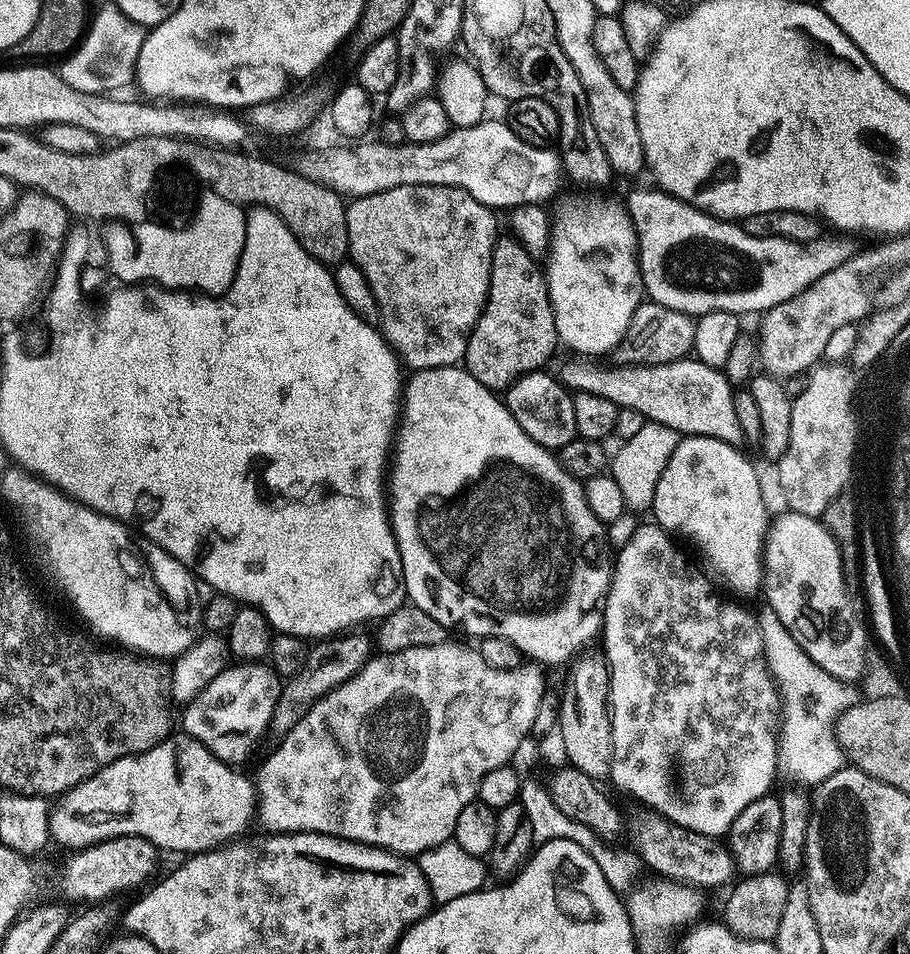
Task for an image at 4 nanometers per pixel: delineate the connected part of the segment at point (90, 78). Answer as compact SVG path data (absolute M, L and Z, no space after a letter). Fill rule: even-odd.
M108 2L105 8L100 8L97 12L95 9L80 43L63 57L64 65L59 65L58 68L60 77L66 86L74 90L115 93L115 88L124 88L128 83L133 83L145 35L145 25L126 18L126 14L122 14L115 2Z

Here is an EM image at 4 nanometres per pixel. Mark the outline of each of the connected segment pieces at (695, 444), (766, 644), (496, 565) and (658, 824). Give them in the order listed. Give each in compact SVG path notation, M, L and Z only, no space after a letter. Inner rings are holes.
M718 438L680 439L670 462L666 462L666 470L662 470L662 478L658 478L650 512L665 532L693 540L734 591L752 596L764 583L762 551L770 512L764 509L764 492L756 468L740 451L737 445Z
M767 606L761 607L756 621L762 634L762 646L768 663L768 673L775 681L782 715L778 720L776 762L781 773L785 772L800 784L815 786L830 774L846 766L844 748L836 733L836 723L848 708L857 703L858 695L851 683L827 673L816 664L798 642L782 626L782 618Z
M453 366L451 368L421 368L411 373L412 377L407 377L406 383L402 388L402 403L398 408L398 427L394 432L394 450L396 453L391 453L390 456L390 471L386 476L386 513L392 525L392 533L396 539L396 545L400 552L400 567L404 571L404 580L402 583L403 591L410 599L411 607L418 610L426 610L426 614L430 614L430 618L434 618L438 622L442 622L444 627L449 630L461 628L464 632L469 632L475 638L483 638L486 636L501 636L514 642L518 646L520 652L524 653L529 661L539 662L541 665L549 666L548 664L564 664L567 665L585 647L584 643L591 638L592 635L599 633L602 628L602 620L599 615L596 616L592 611L597 611L598 605L602 598L608 595L608 586L610 583L610 572L606 567L596 568L596 559L600 556L600 543L605 543L606 528L601 524L600 520L592 513L590 508L586 506L584 498L584 486L581 481L576 480L563 468L559 459L554 458L553 453L549 449L543 448L538 442L534 442L534 438L530 438L526 434L526 430L522 430L522 426L518 426L518 422L514 422L514 418L510 414L507 403L503 399L500 400L493 389L482 386L482 382L478 382L478 378L474 378L463 366Z
M643 806L637 807L637 812L632 817L627 817L626 828L632 831L632 844L636 847L635 855L644 859L648 868L653 868L653 873L666 880L674 880L683 884L691 884L703 889L720 888L724 883L727 885L734 876L734 865L732 856L729 855L727 847L717 837L698 834L694 830L686 830L658 812L651 811Z

